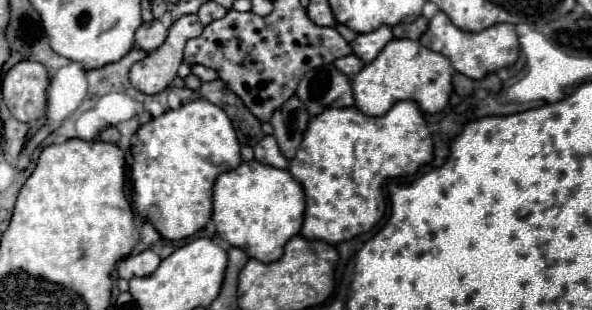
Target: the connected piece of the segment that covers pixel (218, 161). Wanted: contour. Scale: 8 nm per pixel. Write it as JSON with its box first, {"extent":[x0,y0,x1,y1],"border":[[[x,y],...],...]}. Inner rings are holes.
{"extent":[130,99,242,241],"border":[[[204,99],[166,111],[142,125],[134,137],[132,157],[130,181],[134,185],[134,207],[168,241],[192,237],[210,221],[216,177],[242,163],[240,145],[228,115]]]}

